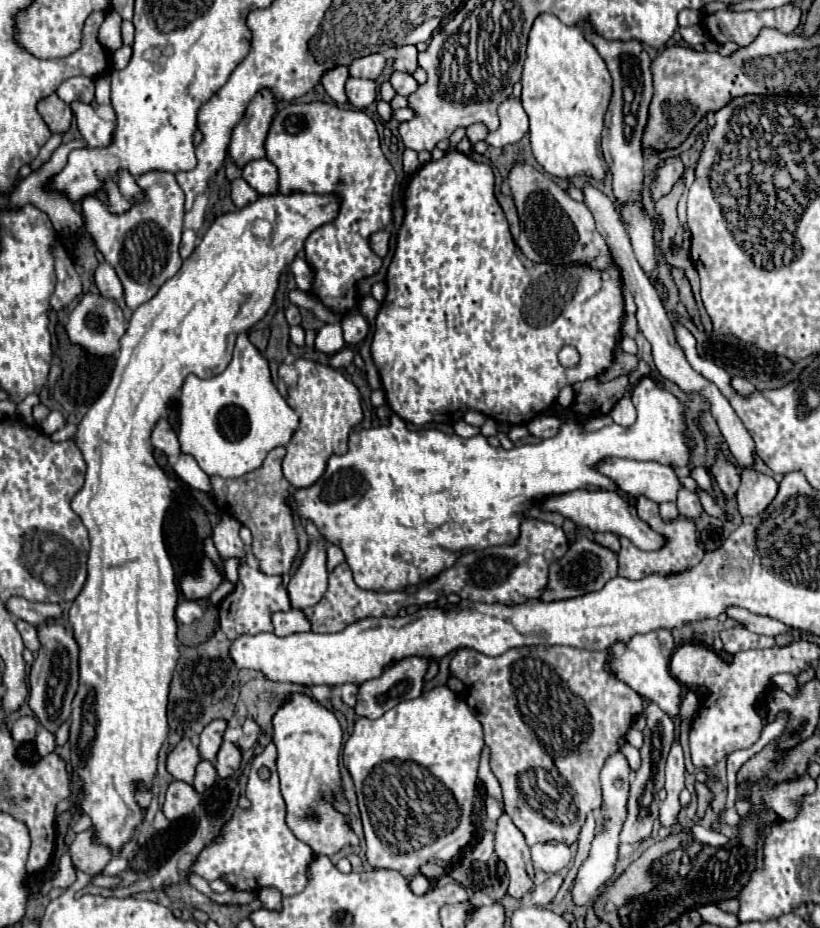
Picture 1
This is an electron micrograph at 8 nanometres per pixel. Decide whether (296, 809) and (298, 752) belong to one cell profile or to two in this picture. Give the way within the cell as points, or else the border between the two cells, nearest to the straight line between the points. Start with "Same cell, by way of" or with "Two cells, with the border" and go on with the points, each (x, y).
Same cell, by way of (295, 781)

